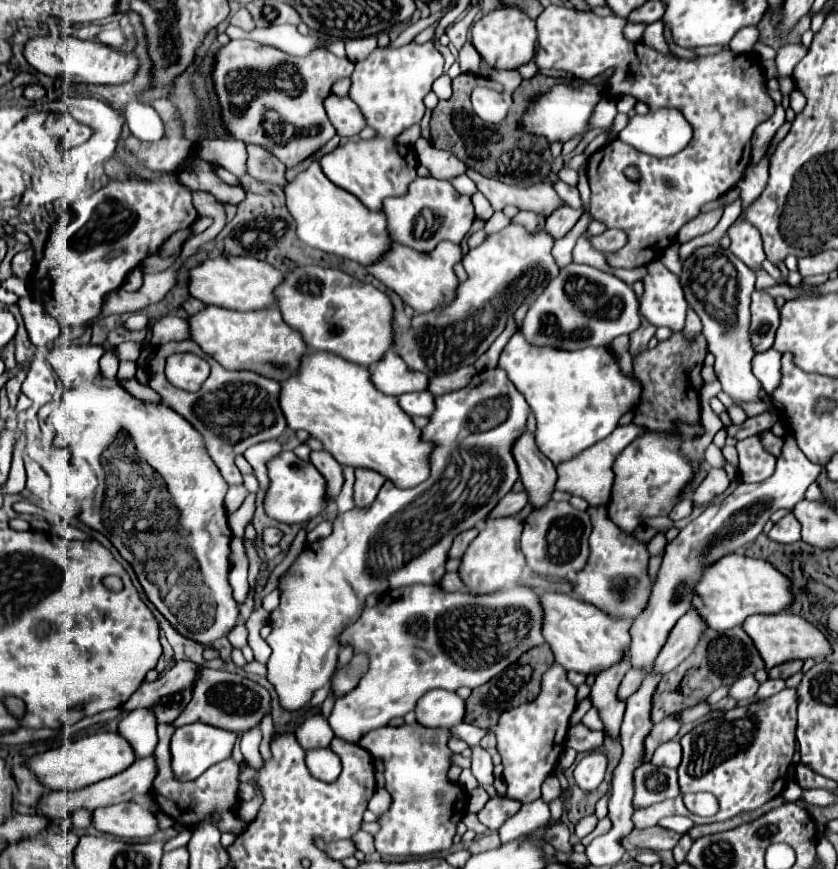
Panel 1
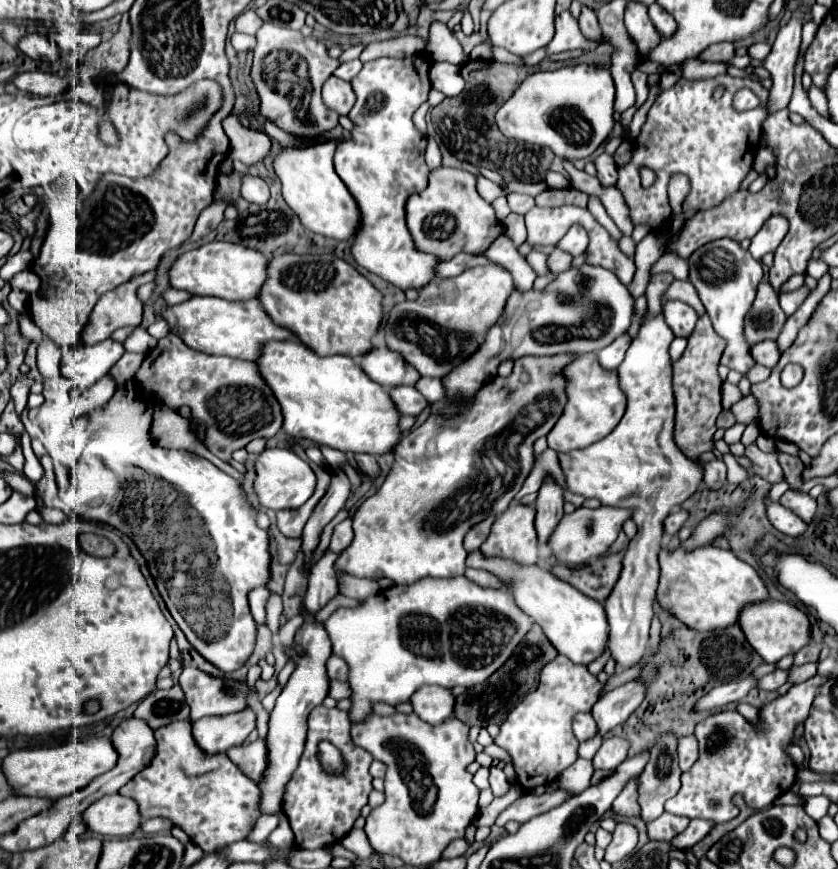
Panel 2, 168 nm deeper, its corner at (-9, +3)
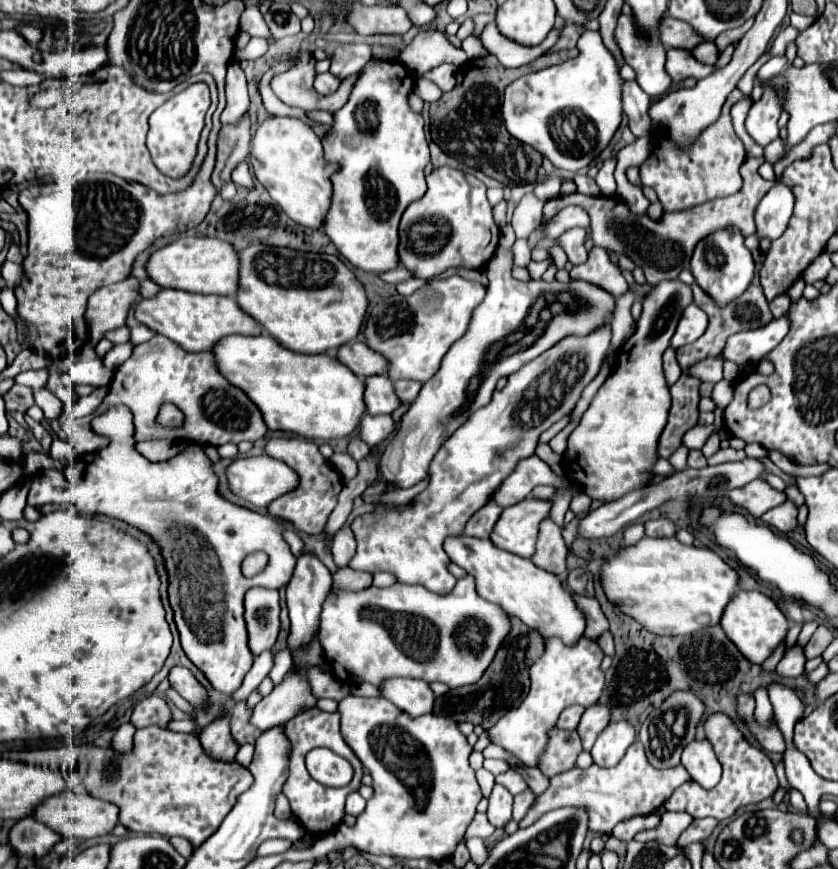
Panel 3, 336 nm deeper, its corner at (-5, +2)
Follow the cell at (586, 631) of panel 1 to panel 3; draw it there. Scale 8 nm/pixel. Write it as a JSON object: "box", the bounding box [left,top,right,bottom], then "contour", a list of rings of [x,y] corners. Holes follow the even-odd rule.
{"box":[445,535,585,645],"contour":[[[455,535],[445,539],[445,553],[453,563],[463,567],[477,581],[477,593],[499,605],[507,615],[519,617],[531,629],[537,629],[543,637],[563,637],[567,645],[577,641],[585,633],[585,615],[577,609],[571,591],[559,577],[537,569],[531,559],[523,559],[509,551],[503,551],[491,543],[491,539]]]}

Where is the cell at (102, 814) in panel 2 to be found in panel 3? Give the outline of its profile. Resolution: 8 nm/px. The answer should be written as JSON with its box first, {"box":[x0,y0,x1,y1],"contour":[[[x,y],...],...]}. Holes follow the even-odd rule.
{"box":[31,791,117,841],"contour":[[[63,791],[59,795],[51,795],[35,807],[35,813],[31,813],[35,821],[51,827],[55,833],[63,835],[67,841],[77,839],[93,839],[107,835],[117,825],[117,809],[115,805],[107,801],[99,801],[95,797],[89,797],[87,793],[75,793],[75,791]]]}

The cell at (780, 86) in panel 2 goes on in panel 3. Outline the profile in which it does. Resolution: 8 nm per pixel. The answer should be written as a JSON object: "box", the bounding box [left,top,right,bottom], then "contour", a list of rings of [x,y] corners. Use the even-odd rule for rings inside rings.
{"box":[747,93,781,147],"contour":[[[763,93],[761,101],[753,103],[749,115],[747,115],[747,131],[753,137],[753,141],[761,147],[767,147],[771,141],[775,141],[779,137],[779,121],[781,109],[779,109],[779,101],[775,101],[775,93]]]}

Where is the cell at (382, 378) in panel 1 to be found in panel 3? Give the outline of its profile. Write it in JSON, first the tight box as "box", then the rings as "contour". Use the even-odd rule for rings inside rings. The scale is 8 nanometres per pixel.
{"box":[337,341,387,377],"contour":[[[349,341],[337,349],[337,359],[347,365],[355,375],[369,377],[369,375],[385,375],[387,373],[387,361],[379,357],[373,349],[367,349],[363,341]]]}

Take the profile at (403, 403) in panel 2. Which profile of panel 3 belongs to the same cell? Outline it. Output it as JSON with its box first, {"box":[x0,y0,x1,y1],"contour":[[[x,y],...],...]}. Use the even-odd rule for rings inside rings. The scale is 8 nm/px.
{"box":[365,375,401,415],"contour":[[[373,375],[365,379],[365,413],[369,415],[381,415],[381,413],[393,413],[401,403],[395,397],[393,383],[387,381],[385,375]]]}

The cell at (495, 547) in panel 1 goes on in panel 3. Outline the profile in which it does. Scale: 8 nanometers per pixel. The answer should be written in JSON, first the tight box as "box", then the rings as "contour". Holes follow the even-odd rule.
{"box":[491,497,553,557],"contour":[[[527,497],[507,507],[491,533],[491,541],[509,553],[531,557],[535,553],[539,525],[551,517],[551,505],[553,501],[549,499]]]}

